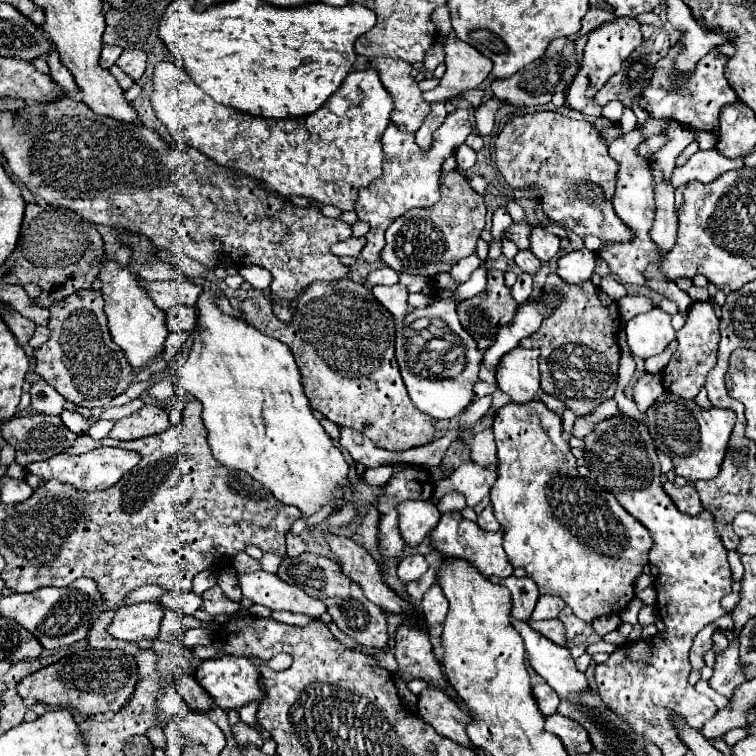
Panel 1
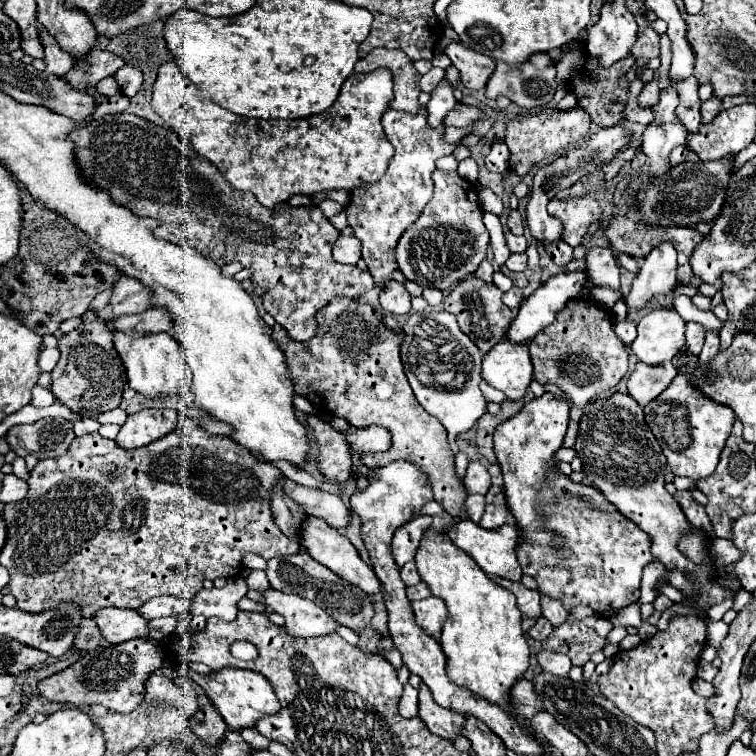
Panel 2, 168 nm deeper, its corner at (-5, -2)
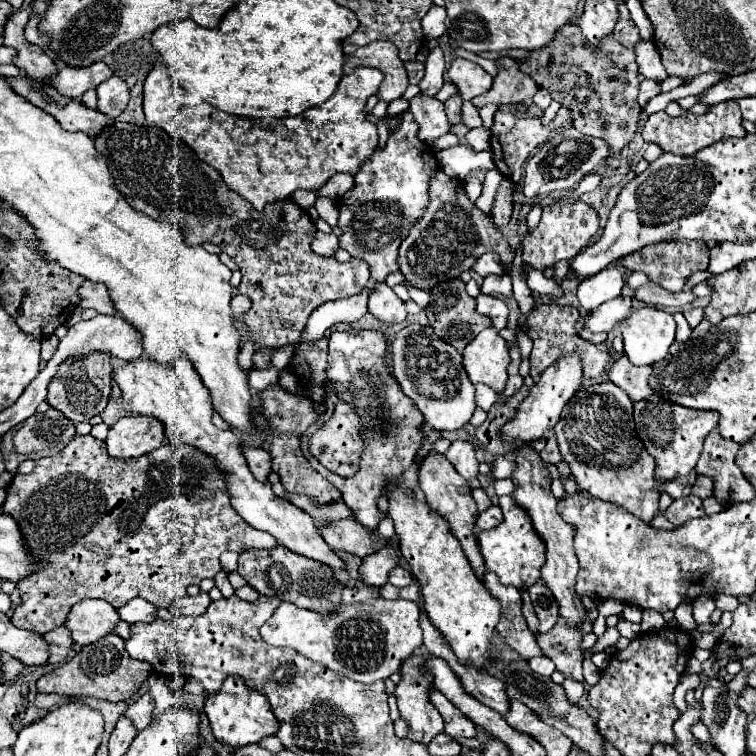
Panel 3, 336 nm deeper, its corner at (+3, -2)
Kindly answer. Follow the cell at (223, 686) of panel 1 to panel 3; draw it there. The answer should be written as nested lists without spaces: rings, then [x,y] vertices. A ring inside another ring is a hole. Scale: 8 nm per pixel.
[[[233,675],[223,681],[217,695],[205,697],[203,711],[209,717],[215,739],[225,741],[231,747],[257,743],[259,739],[277,733],[277,727],[279,727],[279,721],[275,719],[275,715],[269,707],[269,699],[261,691],[249,687],[241,677],[233,677]]]

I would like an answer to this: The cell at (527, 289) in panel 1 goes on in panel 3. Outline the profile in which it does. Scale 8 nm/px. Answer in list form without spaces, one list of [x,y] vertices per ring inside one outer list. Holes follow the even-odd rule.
[[[479,295],[477,297],[477,311],[481,311],[483,315],[489,315],[493,319],[493,327],[495,329],[503,329],[507,325],[507,315],[509,315],[509,309],[507,309],[507,303],[499,297],[493,297],[493,295]]]

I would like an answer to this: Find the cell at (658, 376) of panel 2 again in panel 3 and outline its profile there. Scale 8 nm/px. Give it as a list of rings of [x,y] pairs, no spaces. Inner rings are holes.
[[[623,355],[609,367],[607,375],[617,387],[621,387],[631,397],[631,401],[643,401],[653,393],[653,389],[649,385],[649,377],[653,375],[651,365],[637,367]]]

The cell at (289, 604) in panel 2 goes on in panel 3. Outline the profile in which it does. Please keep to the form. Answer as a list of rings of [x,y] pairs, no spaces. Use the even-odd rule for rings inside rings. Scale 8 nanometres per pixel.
[[[383,599],[371,603],[343,605],[337,615],[317,615],[289,601],[281,601],[271,619],[261,627],[261,637],[275,647],[293,647],[301,655],[353,679],[373,683],[399,671],[399,663],[423,645],[419,625],[421,607],[415,601]]]

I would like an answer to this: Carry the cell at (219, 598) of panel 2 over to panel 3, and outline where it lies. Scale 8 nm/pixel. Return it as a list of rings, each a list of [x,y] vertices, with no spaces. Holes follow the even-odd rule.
[[[201,591],[201,593],[195,595],[195,597],[185,595],[185,597],[177,599],[177,601],[169,607],[169,611],[171,611],[173,615],[177,615],[177,617],[179,617],[179,615],[203,615],[209,605],[211,605],[209,593]]]

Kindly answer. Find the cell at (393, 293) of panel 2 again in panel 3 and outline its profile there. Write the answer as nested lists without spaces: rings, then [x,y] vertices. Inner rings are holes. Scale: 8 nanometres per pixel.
[[[383,281],[377,283],[369,295],[369,313],[383,323],[401,323],[407,317],[403,301]]]

